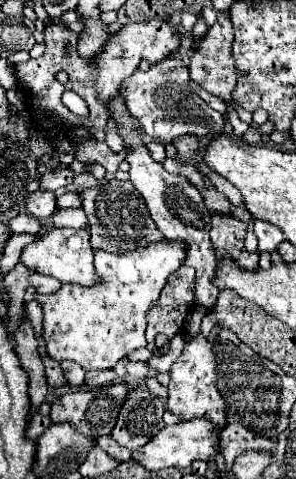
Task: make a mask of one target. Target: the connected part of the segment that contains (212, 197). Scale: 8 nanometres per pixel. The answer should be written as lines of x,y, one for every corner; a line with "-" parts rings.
203,175
203,183
205,183
205,189
201,191
201,197
207,209
211,211
211,215
231,215
229,199
215,189
215,185
209,181
207,175

